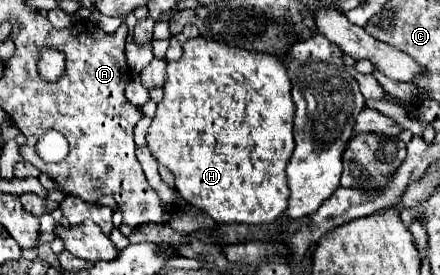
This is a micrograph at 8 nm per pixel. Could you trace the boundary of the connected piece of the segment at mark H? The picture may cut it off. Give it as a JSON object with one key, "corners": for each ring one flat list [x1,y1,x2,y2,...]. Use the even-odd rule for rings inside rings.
{"corners":[[195,37,183,43,183,57,179,61,169,61,167,63,167,79,163,85,163,101,157,105,157,113,153,117,151,127,147,129,147,145,155,159,165,165,173,175,175,175,175,189,179,195,193,207,205,211,207,215,213,217,217,223,227,223,227,221,239,221,245,225,263,225,263,223,275,223,283,211,287,209,287,177,283,177,283,169,295,149,293,141,293,117,295,117,295,105,291,99,291,81,287,77,285,65,281,59,275,59,271,53,257,53,257,51,245,51,239,47,229,47,217,41,207,41,203,37]]}

